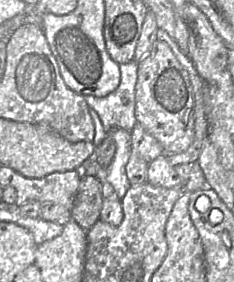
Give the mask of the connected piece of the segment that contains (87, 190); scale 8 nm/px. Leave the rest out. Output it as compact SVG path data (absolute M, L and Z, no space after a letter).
M83 175L71 209L71 218L85 231L90 230L100 218L103 200L98 178Z

